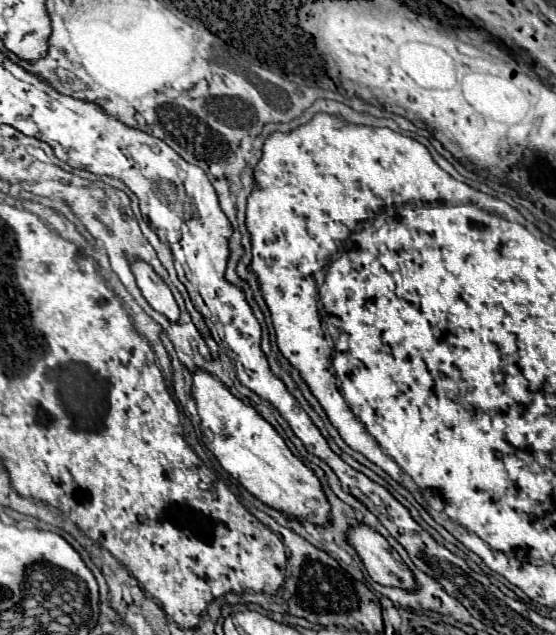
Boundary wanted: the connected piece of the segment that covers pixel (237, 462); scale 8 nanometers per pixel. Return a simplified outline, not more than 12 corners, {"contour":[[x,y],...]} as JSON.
{"contour":[[190,368],[202,442],[250,494],[328,522],[318,478],[218,378]]}

